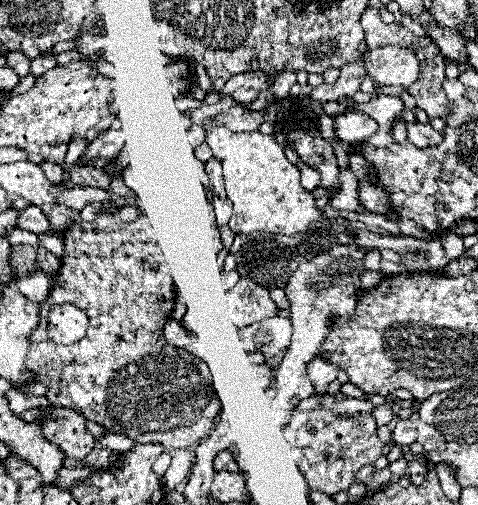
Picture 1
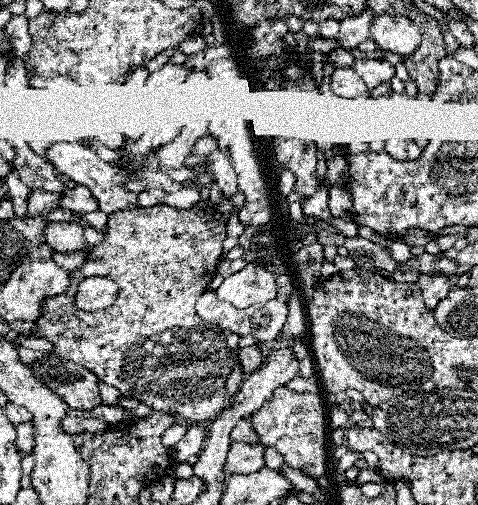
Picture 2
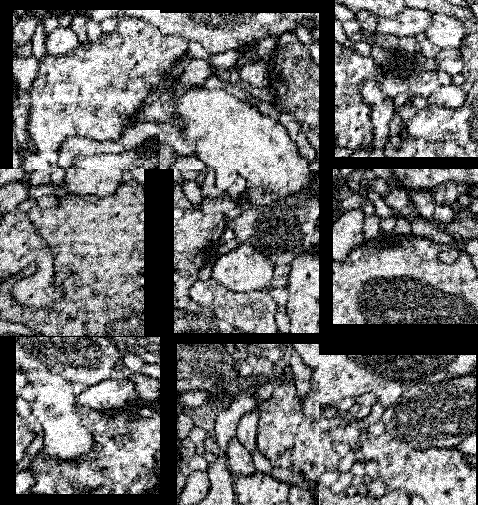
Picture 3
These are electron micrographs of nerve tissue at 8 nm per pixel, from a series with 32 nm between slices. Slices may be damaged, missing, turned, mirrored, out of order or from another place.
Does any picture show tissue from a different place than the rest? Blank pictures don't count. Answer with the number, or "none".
none

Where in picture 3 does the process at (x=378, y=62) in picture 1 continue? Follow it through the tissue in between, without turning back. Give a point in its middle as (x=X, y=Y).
(x=446, y=33)

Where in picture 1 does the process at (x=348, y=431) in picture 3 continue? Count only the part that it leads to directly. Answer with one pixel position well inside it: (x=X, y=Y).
(x=382, y=414)

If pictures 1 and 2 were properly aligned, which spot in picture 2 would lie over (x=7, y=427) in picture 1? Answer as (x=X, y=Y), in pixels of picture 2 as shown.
(x=11, y=375)

